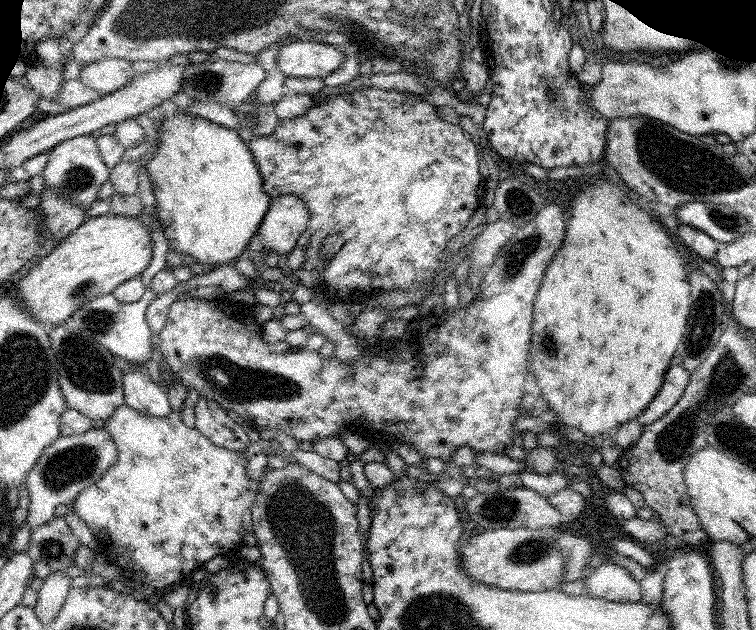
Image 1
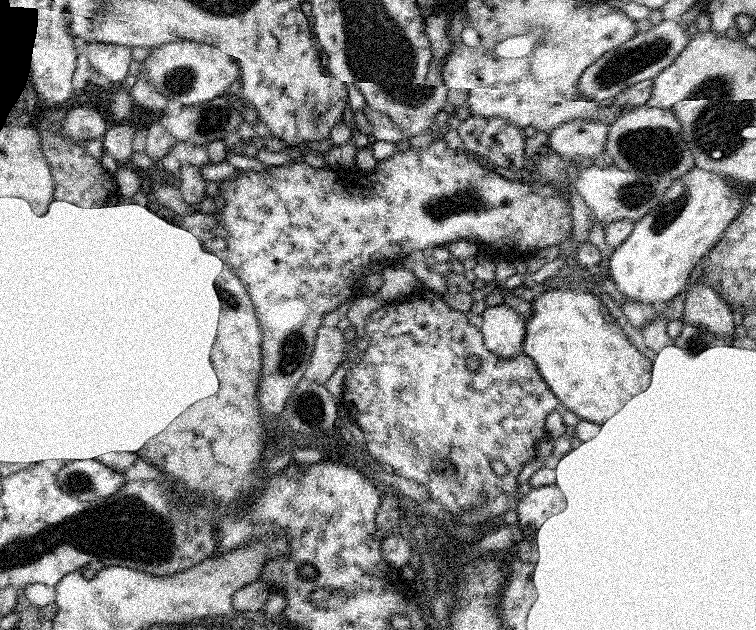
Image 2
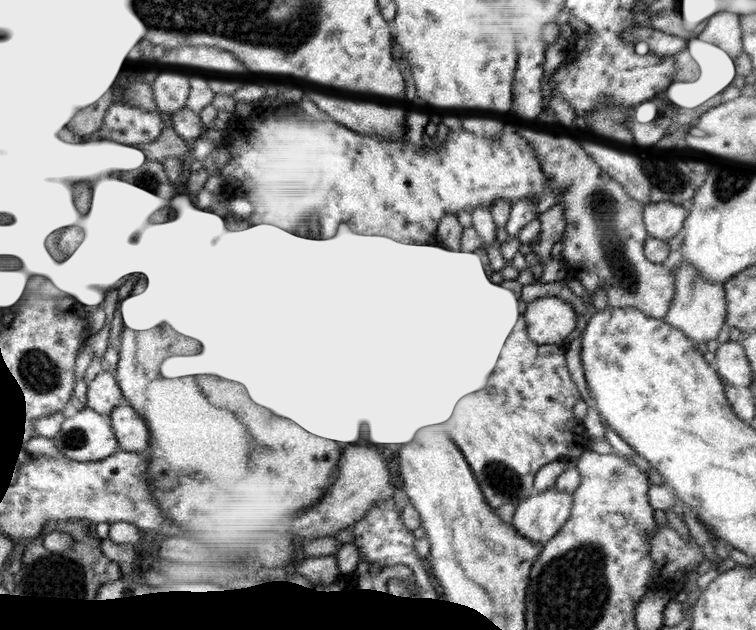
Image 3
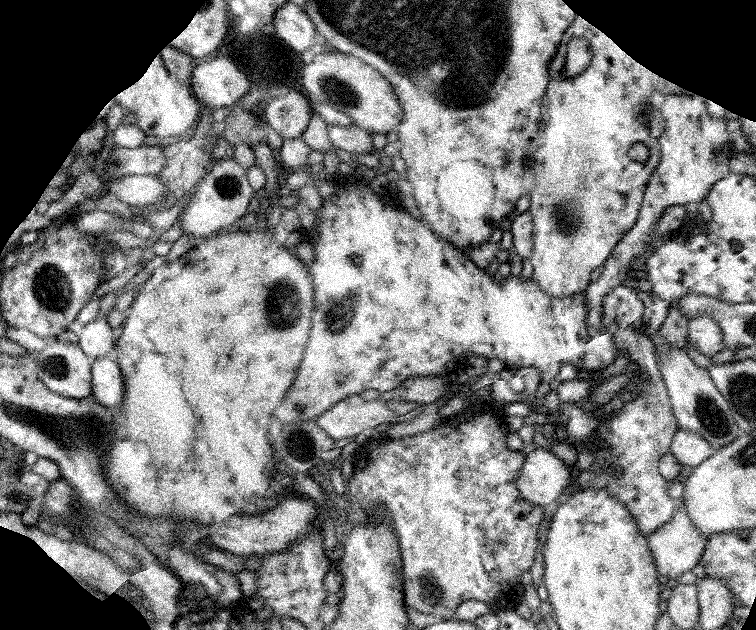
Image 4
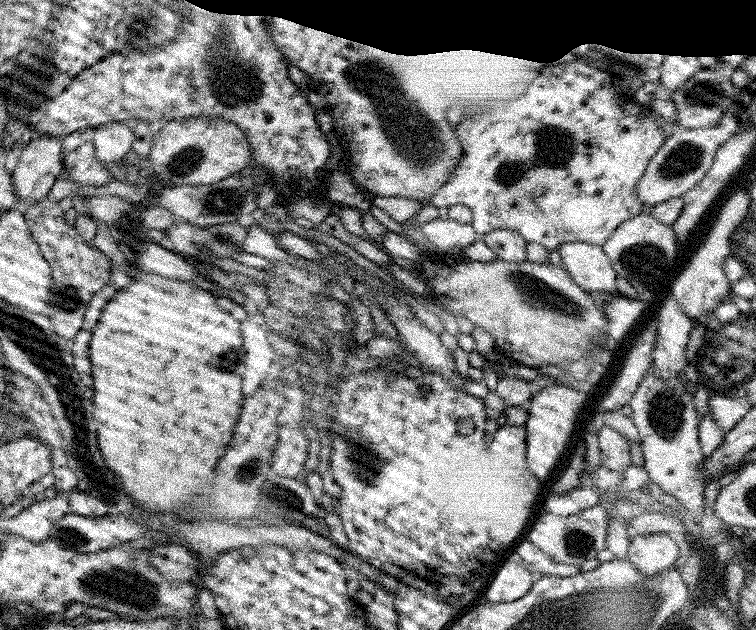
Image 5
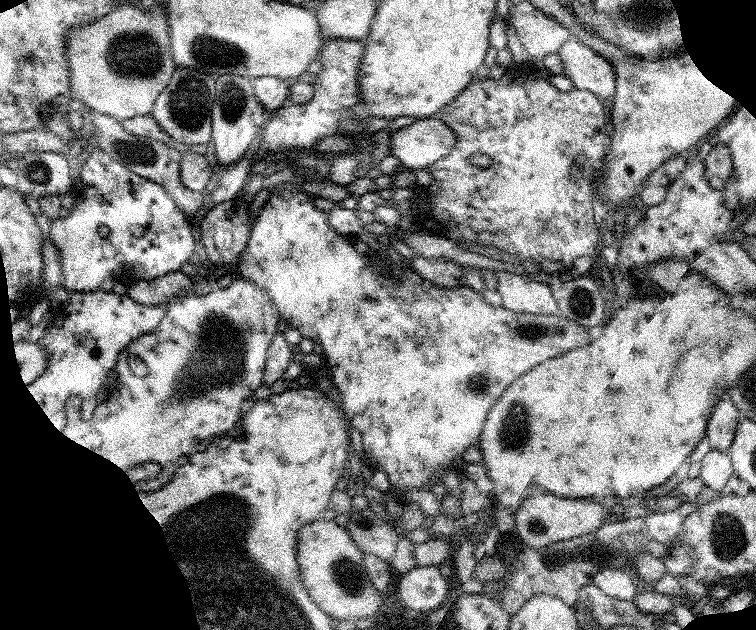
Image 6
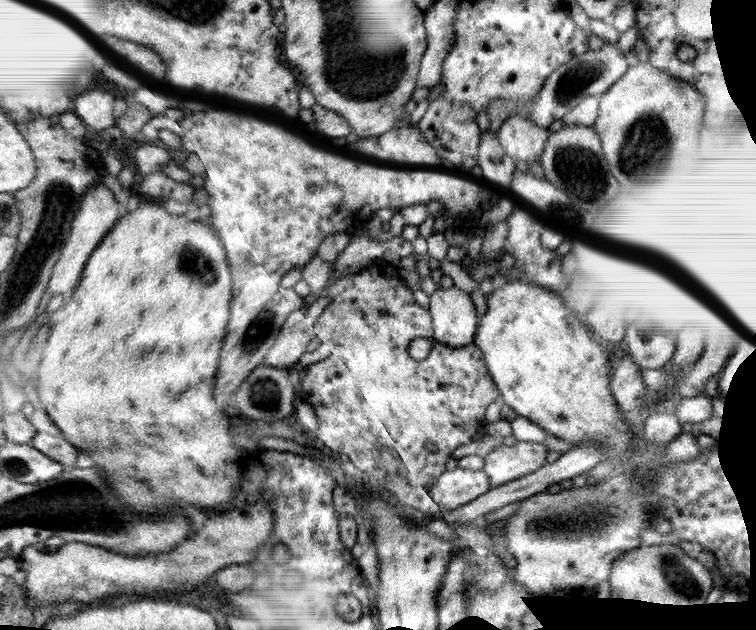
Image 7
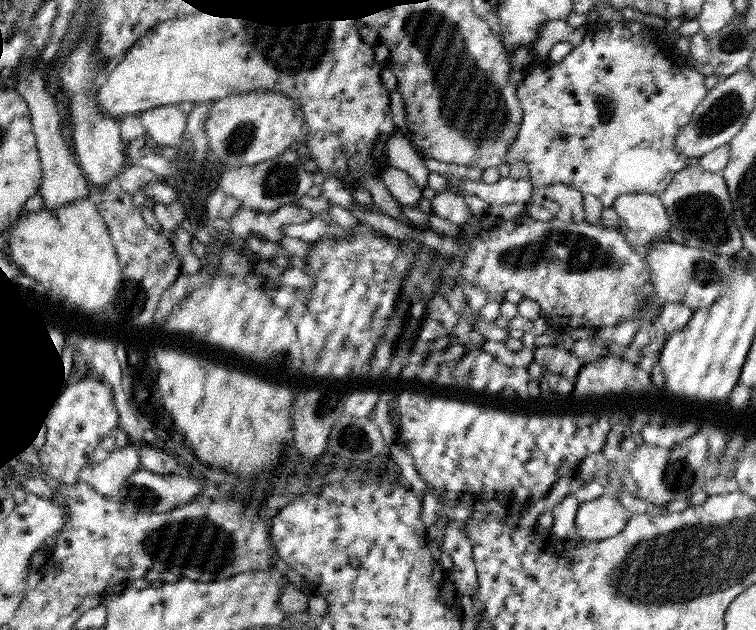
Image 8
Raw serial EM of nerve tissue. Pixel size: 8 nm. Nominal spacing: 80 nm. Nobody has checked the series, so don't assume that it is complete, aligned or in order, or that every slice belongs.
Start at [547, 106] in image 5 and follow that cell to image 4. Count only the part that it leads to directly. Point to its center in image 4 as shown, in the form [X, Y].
[698, 269]

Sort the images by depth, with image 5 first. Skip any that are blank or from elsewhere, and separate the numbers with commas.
5, 8, 1, 2, 7, 6, 4, 3

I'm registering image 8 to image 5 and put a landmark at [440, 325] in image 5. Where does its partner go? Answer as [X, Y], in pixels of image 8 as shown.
[487, 295]

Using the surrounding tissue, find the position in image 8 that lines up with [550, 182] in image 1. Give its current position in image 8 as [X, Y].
[330, 471]

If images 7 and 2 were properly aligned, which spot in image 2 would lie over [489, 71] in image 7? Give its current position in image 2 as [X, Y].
[502, 78]

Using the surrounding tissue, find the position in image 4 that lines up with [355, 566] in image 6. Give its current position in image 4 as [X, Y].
[346, 106]

